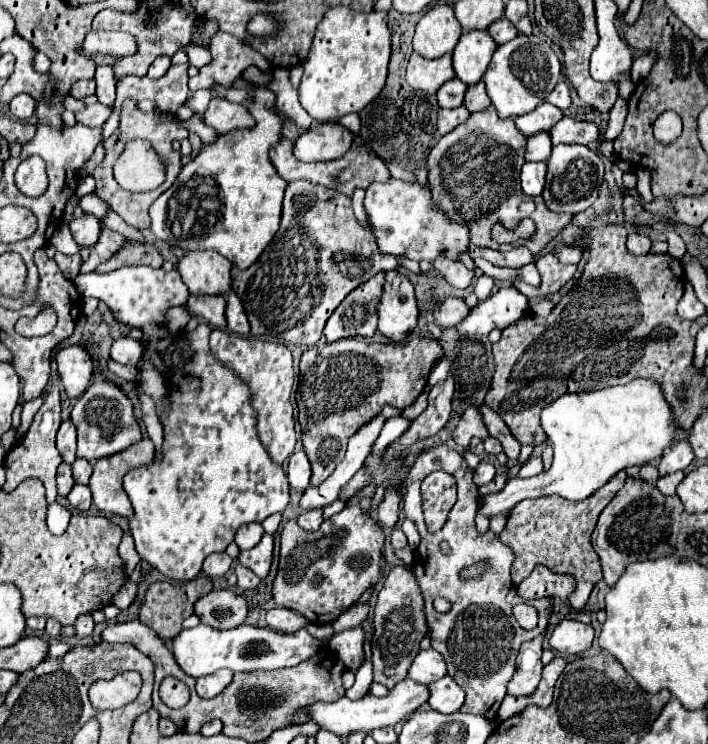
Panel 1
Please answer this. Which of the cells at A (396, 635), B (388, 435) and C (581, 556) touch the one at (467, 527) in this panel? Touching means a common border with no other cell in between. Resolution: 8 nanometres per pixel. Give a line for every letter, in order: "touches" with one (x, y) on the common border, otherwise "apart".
A: touches (422, 595)
B: apart
C: touches (513, 558)

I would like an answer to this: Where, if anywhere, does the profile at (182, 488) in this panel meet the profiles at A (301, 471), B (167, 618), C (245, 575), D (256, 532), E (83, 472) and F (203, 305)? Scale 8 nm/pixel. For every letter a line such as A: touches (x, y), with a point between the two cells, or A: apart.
A: touches (287, 480)
B: touches (184, 580)
C: apart
D: touches (242, 524)
E: apart
F: touches (206, 323)

